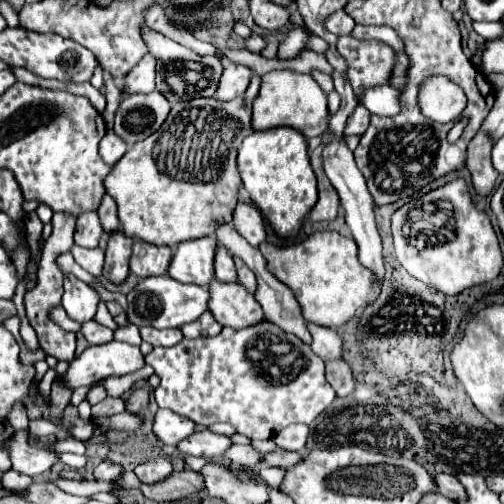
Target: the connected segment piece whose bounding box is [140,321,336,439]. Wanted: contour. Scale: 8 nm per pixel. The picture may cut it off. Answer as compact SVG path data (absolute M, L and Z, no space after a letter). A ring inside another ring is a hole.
M264 321L256 327L246 327L244 331L232 331L226 327L216 337L198 339L184 339L178 327L140 327L140 335L144 341L154 345L154 351L146 355L146 363L152 365L154 373L162 379L154 389L158 407L166 407L188 419L196 419L196 423L202 427L212 423L230 423L238 433L250 439L272 439L292 423L312 423L336 397L334 389L324 377L324 361L306 343L280 331L280 327L274 323ZM260 335L280 335L280 339L288 339L288 343L292 343L300 355L308 359L308 363L304 363L304 367L296 371L288 383L272 383L270 379L264 379L264 375L260 375L260 367L256 367L246 353L246 349L252 347L252 339L260 339Z

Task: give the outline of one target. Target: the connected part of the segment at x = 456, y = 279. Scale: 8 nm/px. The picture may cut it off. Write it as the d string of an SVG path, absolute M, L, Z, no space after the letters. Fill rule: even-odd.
M454 179L396 209L392 215L392 237L400 265L412 277L432 283L432 287L444 295L456 295L472 285L492 281L502 269L502 251L490 217L474 205L464 179ZM438 205L450 209L450 213L444 213L448 217L442 227L438 227ZM414 207L424 207L424 223L416 221L408 225L408 211ZM440 237L444 237L444 241L440 241Z

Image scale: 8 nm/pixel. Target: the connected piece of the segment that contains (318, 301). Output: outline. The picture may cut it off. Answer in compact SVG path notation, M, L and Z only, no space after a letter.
M312 233L304 241L286 247L266 241L260 245L260 251L268 259L268 269L294 291L308 323L322 327L344 325L358 309L370 305L380 293L374 275L358 261L356 243L340 233Z

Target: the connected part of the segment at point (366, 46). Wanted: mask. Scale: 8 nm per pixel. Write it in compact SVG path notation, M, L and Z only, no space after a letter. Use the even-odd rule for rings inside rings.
M344 35L338 41L338 53L346 59L344 77L350 81L358 101L366 89L388 83L394 69L394 49L384 41L358 41Z

